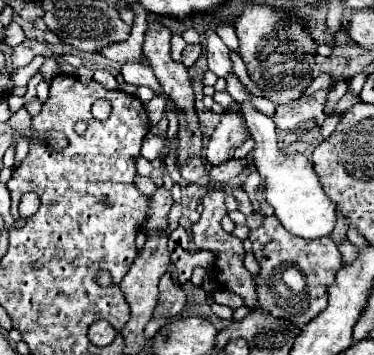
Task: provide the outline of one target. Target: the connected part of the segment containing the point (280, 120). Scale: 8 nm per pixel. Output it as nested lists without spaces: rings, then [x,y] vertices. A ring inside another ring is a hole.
[[[322,88],[310,96],[302,96],[286,106],[278,106],[276,108],[276,116],[274,116],[274,124],[278,130],[296,130],[302,122],[316,118],[318,124],[322,124],[324,120],[324,104],[326,104],[326,96],[332,90],[330,88]]]

